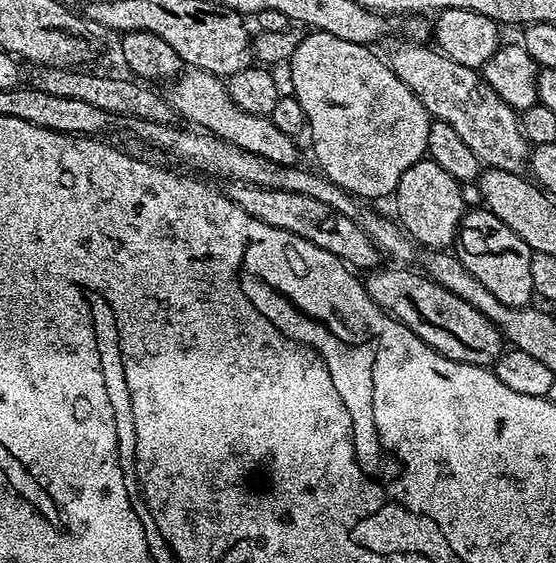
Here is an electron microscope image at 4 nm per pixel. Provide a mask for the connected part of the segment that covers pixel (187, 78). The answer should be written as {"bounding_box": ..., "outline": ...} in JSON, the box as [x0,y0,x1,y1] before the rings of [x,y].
{"bounding_box":[165,67,299,165],"outline":[[[187,67],[170,82],[169,88],[171,90],[165,93],[166,99],[176,114],[180,118],[184,117],[184,122],[212,133],[215,137],[232,141],[237,147],[253,151],[253,155],[261,155],[273,164],[295,165],[299,161],[299,153],[295,150],[296,138],[273,127],[270,117],[253,115],[242,109],[229,95],[224,78]]]}

